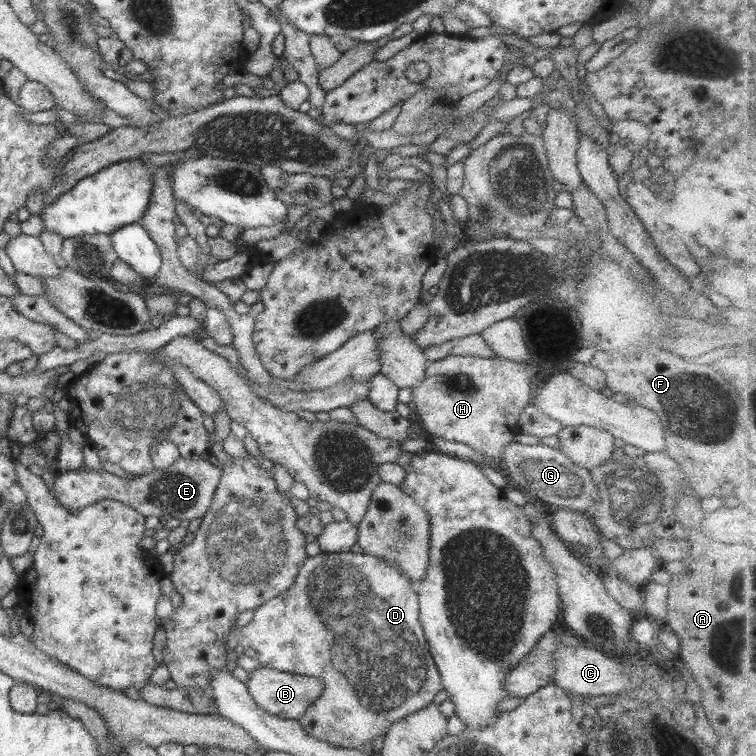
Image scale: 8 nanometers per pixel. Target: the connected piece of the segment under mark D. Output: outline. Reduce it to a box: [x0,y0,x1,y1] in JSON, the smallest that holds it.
[237,552,442,749]

